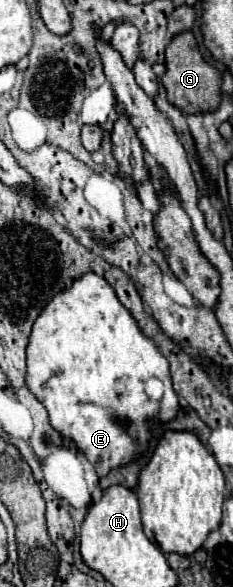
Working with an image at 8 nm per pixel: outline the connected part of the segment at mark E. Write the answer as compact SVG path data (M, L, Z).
M92 271L74 279L66 291L54 295L54 299L42 309L30 333L26 363L26 385L48 409L52 427L62 437L76 443L76 447L96 465L100 477L108 475L108 471L118 465L134 461L146 451L150 441L150 419L168 423L180 411L166 357L156 343L142 333L132 313L118 301L114 287Z

